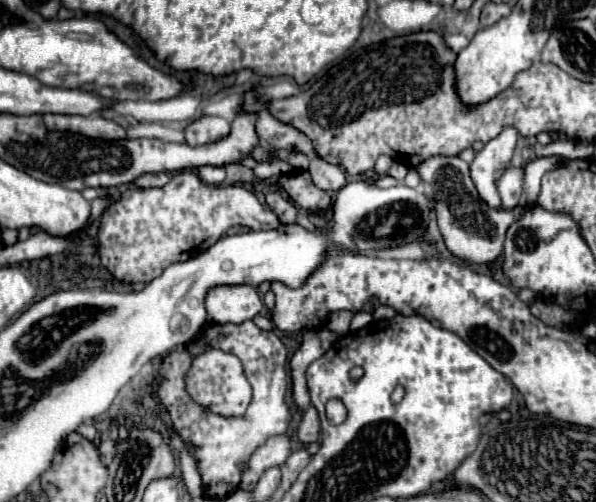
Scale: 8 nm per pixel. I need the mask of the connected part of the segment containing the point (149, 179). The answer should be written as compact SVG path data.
M147 173L135 181L135 187L163 187L169 181L169 173Z

